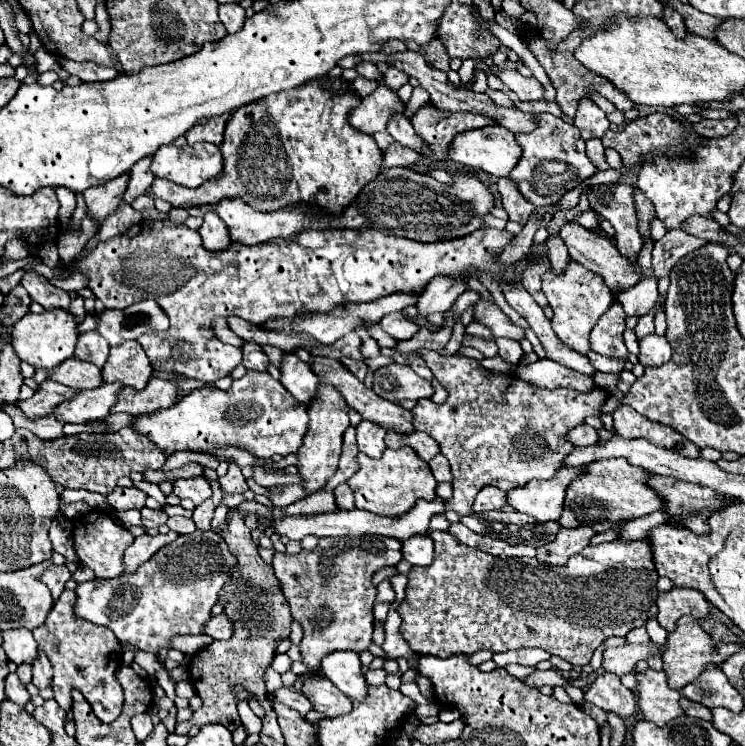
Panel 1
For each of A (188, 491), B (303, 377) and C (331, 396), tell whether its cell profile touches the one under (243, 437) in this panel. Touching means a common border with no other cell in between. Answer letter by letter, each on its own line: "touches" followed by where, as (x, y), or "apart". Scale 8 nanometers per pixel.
A: apart
B: touches (291, 394)
C: touches (306, 429)

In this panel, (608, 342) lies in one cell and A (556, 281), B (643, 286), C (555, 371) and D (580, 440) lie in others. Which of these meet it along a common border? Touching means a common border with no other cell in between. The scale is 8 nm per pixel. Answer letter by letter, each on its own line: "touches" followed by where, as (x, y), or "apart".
A: touches (596, 323)
B: touches (622, 307)
C: apart
D: apart

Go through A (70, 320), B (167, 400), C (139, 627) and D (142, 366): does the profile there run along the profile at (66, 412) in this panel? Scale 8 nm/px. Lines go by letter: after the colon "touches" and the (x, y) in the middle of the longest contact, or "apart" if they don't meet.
A: apart
B: touches (117, 400)
C: apart
D: touches (116, 381)

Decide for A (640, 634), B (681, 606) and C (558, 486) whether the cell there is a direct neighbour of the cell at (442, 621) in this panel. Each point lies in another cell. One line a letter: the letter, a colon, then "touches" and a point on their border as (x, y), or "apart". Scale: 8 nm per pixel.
A: touches (633, 628)
B: touches (656, 604)
C: apart

